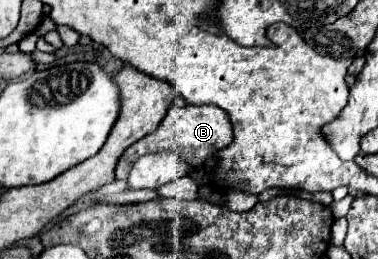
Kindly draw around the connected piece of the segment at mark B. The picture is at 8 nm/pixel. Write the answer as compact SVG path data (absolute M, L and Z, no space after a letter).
M185 105L185 107L171 107L167 111L167 115L163 117L161 125L157 131L153 131L151 135L139 139L137 143L133 143L123 157L119 159L117 165L117 179L127 179L133 163L147 155L147 153L157 153L157 151L177 151L183 159L187 159L187 163L191 163L193 167L201 169L205 159L213 157L215 153L219 153L221 149L225 149L229 143L233 141L233 129L231 129L231 121L229 115L217 107L217 105Z

